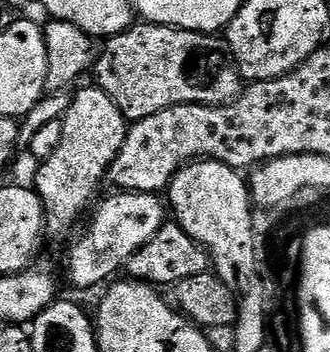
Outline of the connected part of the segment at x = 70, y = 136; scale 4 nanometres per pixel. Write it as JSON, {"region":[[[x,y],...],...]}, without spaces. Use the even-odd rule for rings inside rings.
{"region":[[[97,85],[89,86],[83,91],[75,90],[73,92],[70,107],[61,118],[63,132],[60,145],[50,157],[41,160],[39,167],[42,168],[39,169],[34,183],[32,182],[33,190],[37,191],[38,196],[42,199],[42,210],[46,216],[45,230],[49,234],[50,231],[54,235],[68,234],[73,229],[74,222],[82,214],[85,216],[91,210],[92,204],[99,198],[98,190],[104,187],[106,170],[112,165],[112,161],[116,161],[116,157],[120,153],[120,145],[124,145],[128,120],[122,116],[120,109],[116,109],[116,101],[112,101],[112,97],[108,97],[108,93],[104,93]]]}

